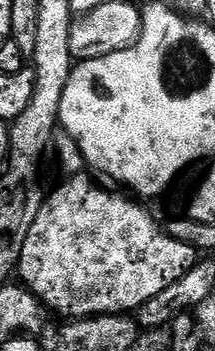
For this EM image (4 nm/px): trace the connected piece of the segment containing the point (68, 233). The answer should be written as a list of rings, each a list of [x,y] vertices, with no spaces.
[[[75,176],[44,199],[19,255],[17,276],[20,276],[22,287],[28,288],[48,313],[56,312],[67,322],[90,320],[93,316],[131,314],[196,265],[195,249],[167,235],[161,224],[159,228],[158,222],[139,205],[142,203],[138,199],[119,192],[98,188],[87,176]]]

